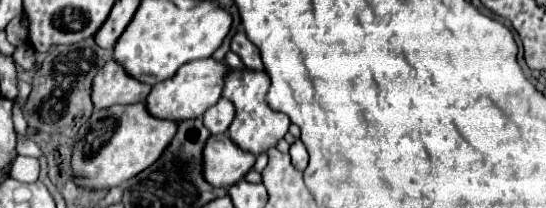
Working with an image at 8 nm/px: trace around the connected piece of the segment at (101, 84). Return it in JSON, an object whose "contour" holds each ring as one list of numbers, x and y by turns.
{"contour":[[110,59,96,75,92,85,92,103,96,109,112,107,112,105,126,105,126,103,140,103,148,97,150,85,130,77,126,69]]}

